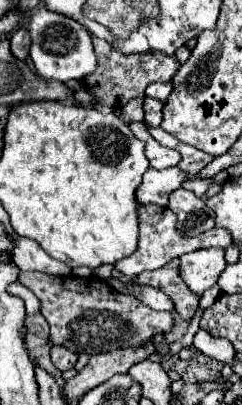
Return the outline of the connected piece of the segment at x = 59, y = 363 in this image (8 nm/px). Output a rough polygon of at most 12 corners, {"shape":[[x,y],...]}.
{"shape":[[52,347],[56,369],[72,369],[78,355],[66,347]]}

